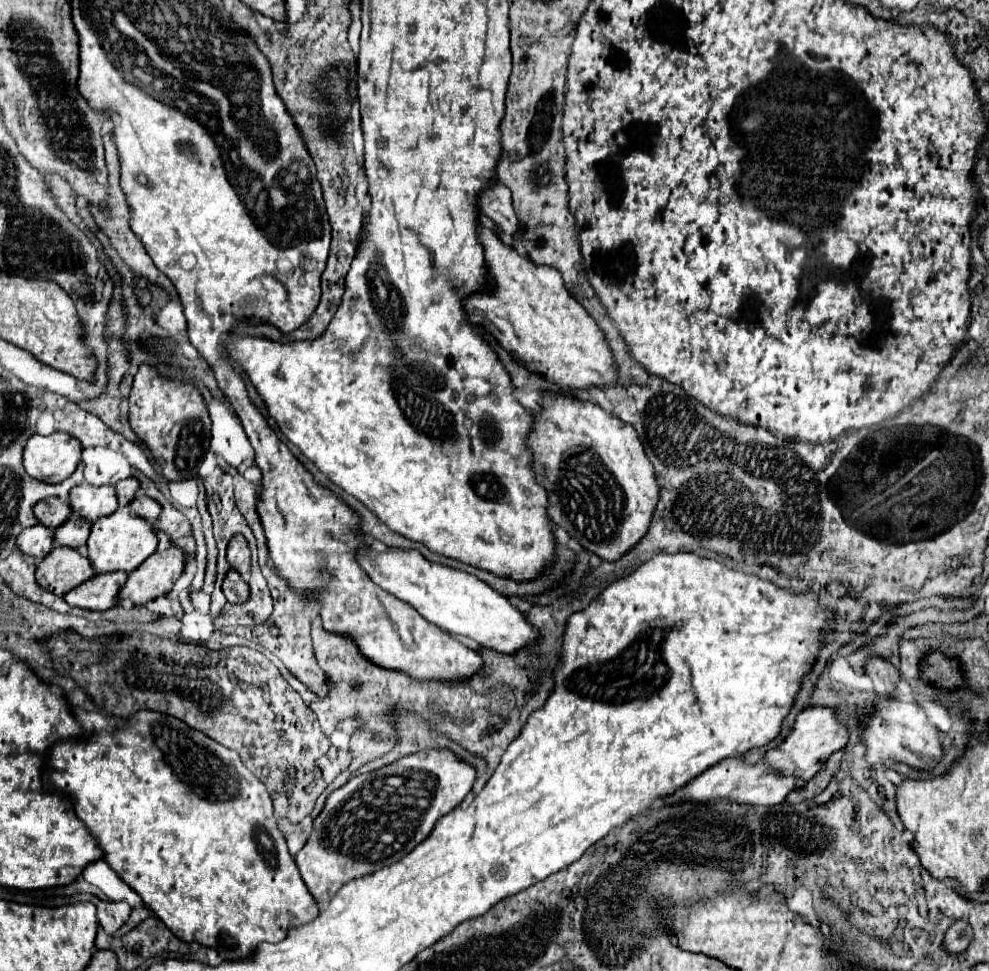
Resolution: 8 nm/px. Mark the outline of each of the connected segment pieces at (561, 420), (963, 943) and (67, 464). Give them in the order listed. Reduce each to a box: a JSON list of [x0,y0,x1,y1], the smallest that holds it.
[[527,393,659,561],[945,921,973,953],[23,433,81,483]]

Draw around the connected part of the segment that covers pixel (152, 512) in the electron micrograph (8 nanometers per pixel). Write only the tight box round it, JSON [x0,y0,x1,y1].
[131,499,161,521]

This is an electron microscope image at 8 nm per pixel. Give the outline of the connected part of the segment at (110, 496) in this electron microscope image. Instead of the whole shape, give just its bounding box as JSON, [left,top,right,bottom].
[69,483,117,521]

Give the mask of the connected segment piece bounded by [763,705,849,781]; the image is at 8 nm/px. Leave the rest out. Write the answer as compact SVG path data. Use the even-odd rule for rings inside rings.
M815 705L815 707L807 707L805 711L799 713L791 735L781 745L767 751L763 761L767 761L773 769L777 769L781 773L791 773L791 775L797 775L797 777L803 777L805 781L809 781L821 769L821 765L827 761L827 757L833 755L835 751L841 751L847 745L847 741L849 741L847 727L835 717L835 709Z

